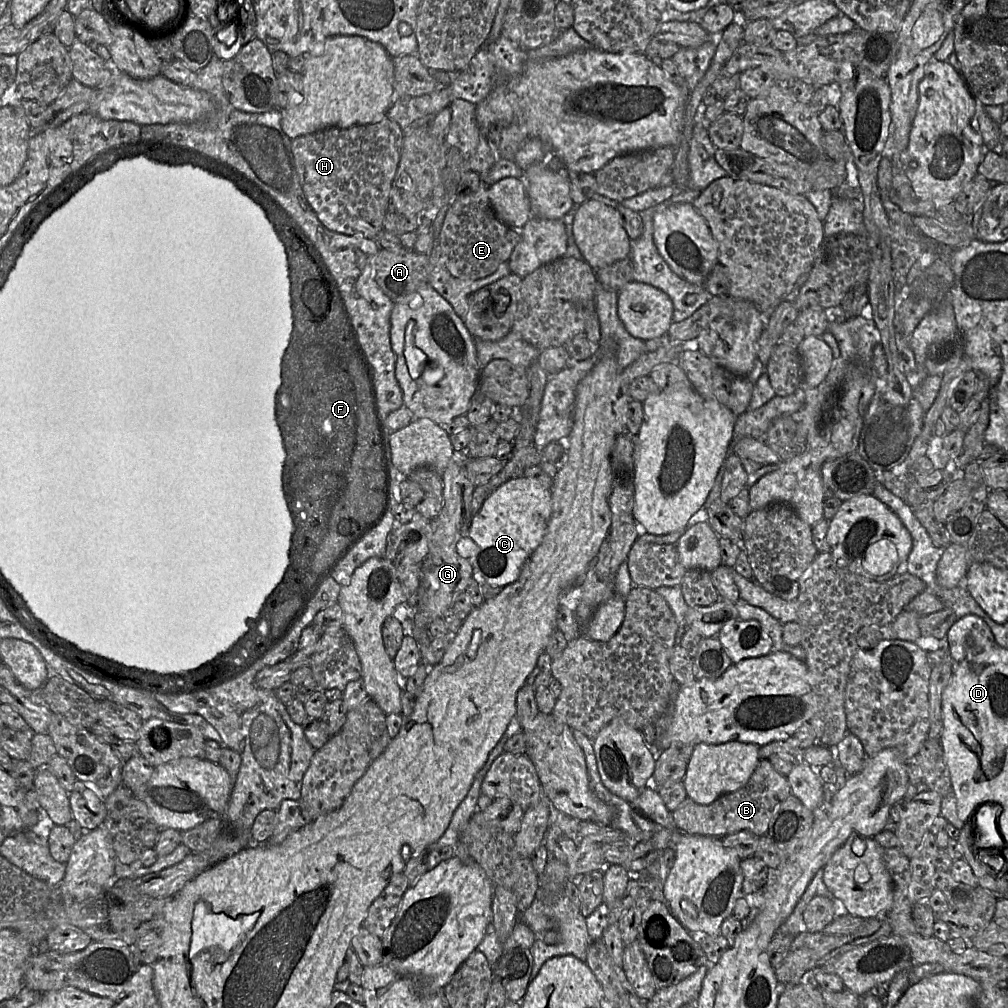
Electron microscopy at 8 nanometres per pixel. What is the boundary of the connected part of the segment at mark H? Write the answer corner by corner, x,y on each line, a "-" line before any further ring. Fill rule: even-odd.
387,116
379,121
349,128
329,127
292,140
292,153
304,194
320,222
329,230
346,235
375,239
384,229
383,220
390,203
405,134

